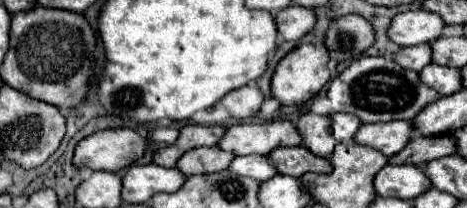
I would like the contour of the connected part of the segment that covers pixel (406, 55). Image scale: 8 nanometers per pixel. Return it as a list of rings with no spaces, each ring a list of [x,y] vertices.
[[[415,45],[415,47],[401,47],[393,55],[393,61],[401,67],[409,67],[411,71],[421,71],[425,65],[431,63],[431,47],[429,45]]]

